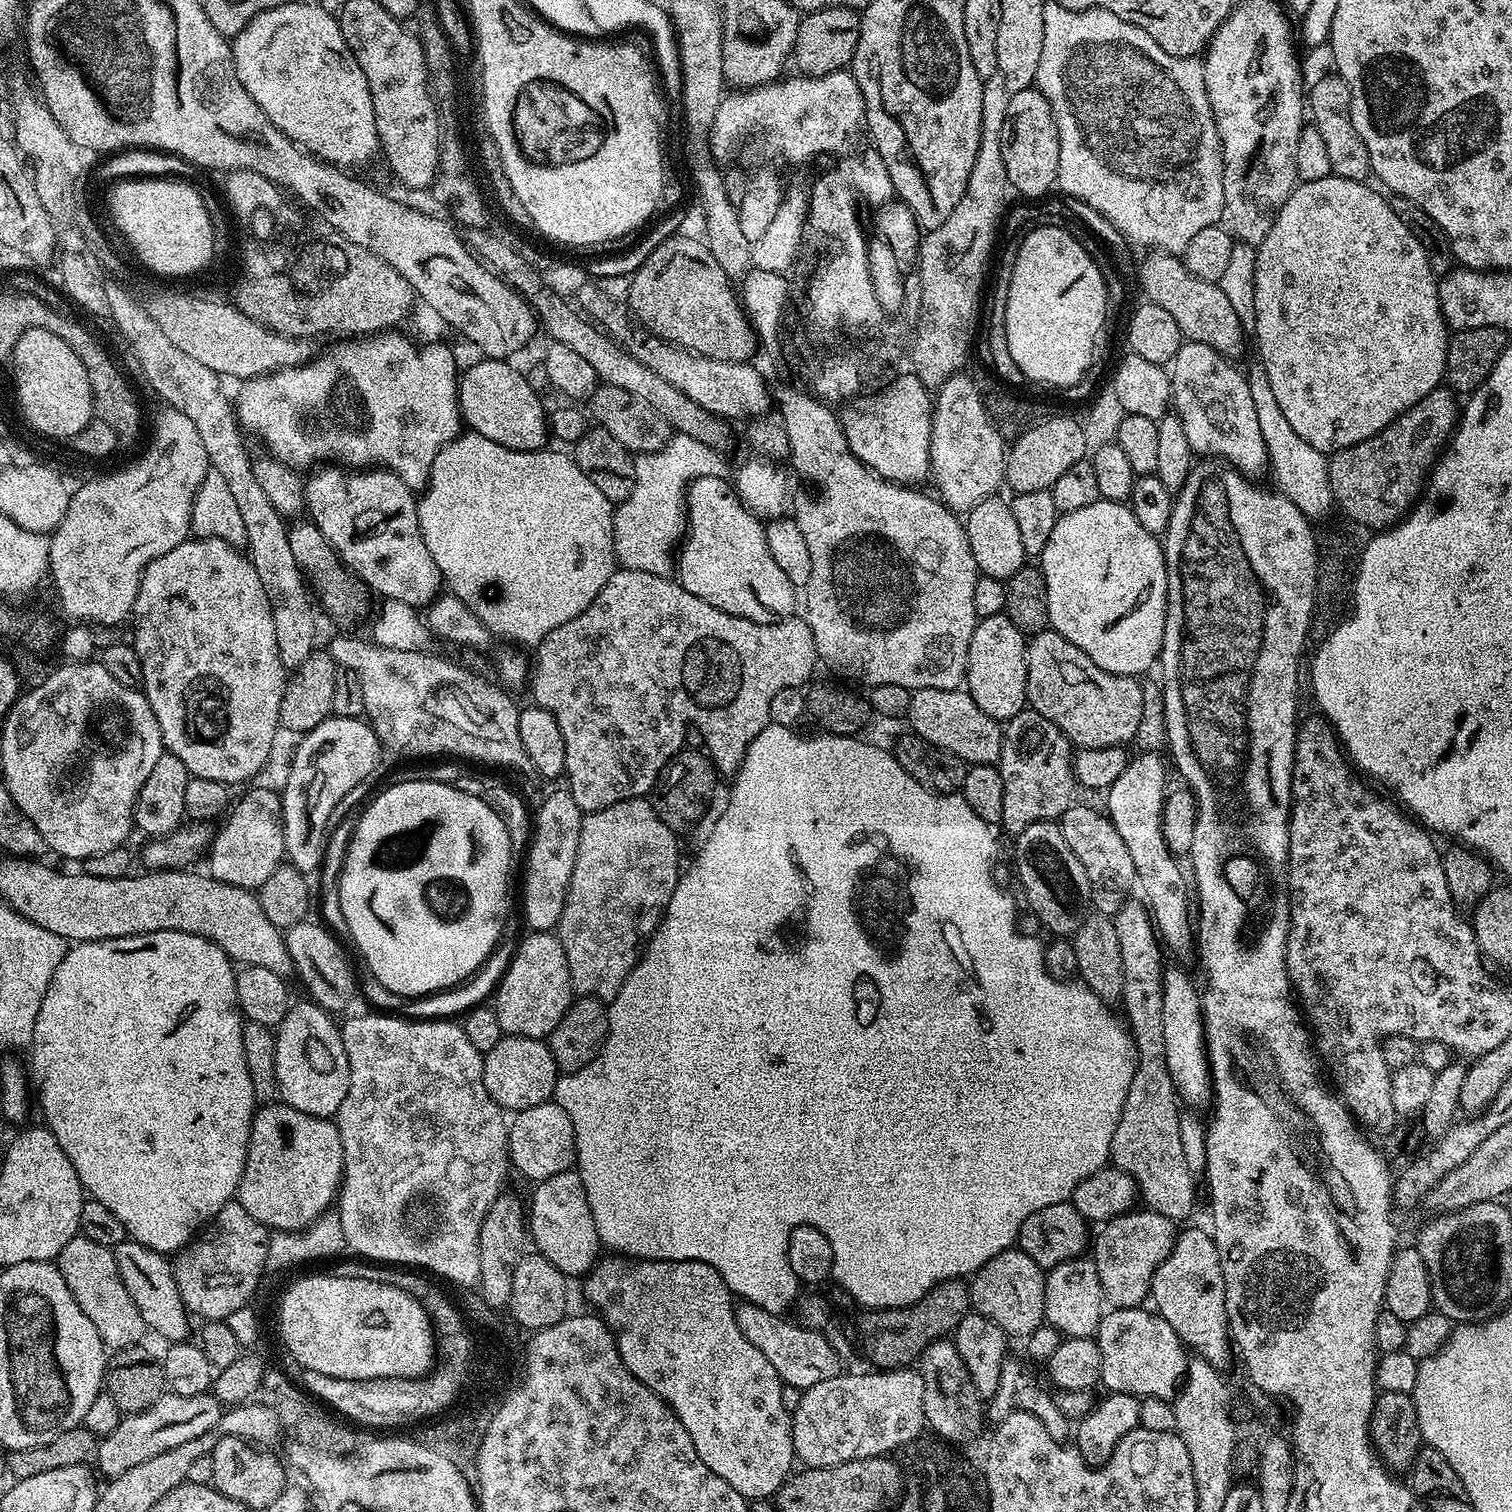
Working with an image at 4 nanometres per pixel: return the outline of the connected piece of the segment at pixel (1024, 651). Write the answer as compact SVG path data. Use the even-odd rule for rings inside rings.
M1008 616L977 619L968 651L966 691L978 702L978 710L997 722L1014 718L1028 704L1028 640Z

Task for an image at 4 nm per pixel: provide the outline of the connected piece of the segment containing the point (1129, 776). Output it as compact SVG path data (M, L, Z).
M1154 752L1133 755L1122 774L1106 790L1106 814L1129 849L1133 859L1137 887L1153 919L1153 927L1165 949L1176 956L1192 956L1195 931L1190 907L1190 888L1187 877L1178 866L1177 857L1169 851L1161 830L1161 812L1168 793L1166 766Z

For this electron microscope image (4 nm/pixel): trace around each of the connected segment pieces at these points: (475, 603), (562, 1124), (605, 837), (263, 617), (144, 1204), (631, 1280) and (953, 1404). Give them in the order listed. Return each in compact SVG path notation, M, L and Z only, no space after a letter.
M465 431L448 443L434 458L428 482L419 493L416 505L426 550L430 550L430 558L434 558L434 566L438 566L440 579L446 585L447 591L466 602L466 606L470 606L472 613L487 626L493 637L505 636L508 642L528 650L535 649L536 645L542 642L542 638L550 634L550 630L558 630L558 626L570 622L570 618L578 618L578 614L582 614L582 610L586 610L586 606L590 606L590 602L598 598L598 590L606 586L610 574L618 567L612 529L613 501L608 500L606 494L602 494L602 490L598 490L598 486L594 486L594 482L586 478L586 474L582 474L582 470L569 453L567 456L564 452L548 451L510 450L498 442L490 442L490 438L482 438L482 434Z
M554 1102L530 1106L530 1110L515 1113L508 1125L508 1155L511 1167L515 1171L517 1168L531 1182L569 1171L576 1163L574 1122L570 1122L570 1114Z
M641 798L638 800L627 800L626 802L614 802L614 806L606 806L606 810L587 813L580 822L580 837L578 838L578 854L574 858L574 870L570 874L566 902L562 910L562 918L558 925L558 935L562 942L562 950L566 950L566 962L570 966L570 978L572 979L572 991L580 996L594 996L601 1002L611 1002L622 990L622 982L632 973L632 968L644 955L649 940L656 932L660 919L664 916L666 906L674 894L674 886L682 875L682 863L680 864L680 848L676 845L677 833L673 832L662 818L654 810L651 799Z
M201 536L183 540L174 550L154 558L140 575L140 585L136 601L132 607L130 625L132 637L130 643L138 654L138 662L142 662L143 694L150 702L150 710L154 710L154 718L158 718L158 726L162 730L162 738L167 752L174 754L186 766L189 777L214 778L214 782L222 782L229 786L240 784L243 780L252 780L264 768L272 747L276 744L276 732L281 731L280 711L286 683L286 669L282 666L282 658L278 658L278 641L274 638L274 614L268 601L266 590L262 586L262 578L258 578L258 570L254 570L251 559L237 545L227 544L213 536Z
M151 932L141 936L127 936L126 938L114 938L113 940L76 942L69 947L68 953L60 958L58 970L54 970L54 978L50 978L46 998L42 998L42 1010L38 1010L38 1022L34 1022L34 1034L30 1038L30 1044L32 1044L32 1070L30 1066L30 1072L32 1076L33 1074L36 1075L36 1080L40 1083L40 1108L44 1111L43 1123L52 1131L54 1138L58 1138L58 1146L62 1146L66 1158L70 1158L85 1193L91 1199L102 1202L102 1206L110 1206L110 1210L114 1210L118 1222L122 1222L122 1226L128 1231L128 1235L133 1241L142 1243L150 1250L163 1254L175 1254L181 1248L185 1248L187 1244L191 1244L197 1233L219 1214L222 1206L230 1203L236 1195L237 1186L240 1185L244 1164L248 1161L250 1130L252 1129L252 1118L258 1107L258 1101L254 1094L254 1086L250 1086L250 1070L246 1070L246 1054L242 1050L244 1024L242 1023L242 1013L238 1002L236 973L237 969L234 967L234 961L214 941L194 934L186 934L185 932Z
M619 1254L606 1256L597 1259L592 1266L592 1271L583 1277L584 1296L597 1308L593 1309L602 1314L604 1323L608 1325L608 1329L612 1331L616 1339L618 1354L630 1370L630 1374L634 1374L638 1382L645 1384L655 1396L659 1396L676 1413L682 1426L686 1426L686 1434L690 1434L690 1442L694 1442L694 1450L698 1450L698 1458L702 1458L702 1462L706 1462L706 1466L710 1466L710 1470L714 1470L714 1474L718 1474L722 1482L730 1482L730 1486L734 1486L734 1490L738 1490L738 1494L742 1494L749 1502L764 1500L767 1496L768 1499L775 1497L776 1491L783 1486L793 1471L794 1453L790 1408L789 1405L788 1408L784 1405L784 1396L780 1393L782 1381L774 1370L774 1366L770 1366L770 1361L756 1347L750 1346L750 1342L742 1338L742 1330L738 1330L734 1299L732 1300L731 1294L728 1293L729 1281L722 1279L720 1272L714 1266L697 1260L638 1260L625 1258Z
M941 1338L928 1344L918 1358L918 1371L922 1378L922 1402L927 1427L933 1428L939 1439L953 1446L961 1446L967 1440L974 1439L984 1424L985 1401L976 1392L966 1370L966 1362L962 1362L962 1354L958 1354L955 1343Z

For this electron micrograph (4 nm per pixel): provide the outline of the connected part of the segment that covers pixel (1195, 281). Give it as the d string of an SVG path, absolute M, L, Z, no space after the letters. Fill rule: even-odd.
M1159 250L1151 253L1140 264L1140 284L1151 303L1162 306L1178 322L1178 330L1185 341L1193 344L1205 344L1218 354L1229 358L1237 358L1244 352L1244 336L1246 329L1242 326L1238 314L1230 306L1226 294L1222 294L1219 284L1202 282L1202 278L1194 278L1190 270L1186 270L1183 259L1179 255Z

